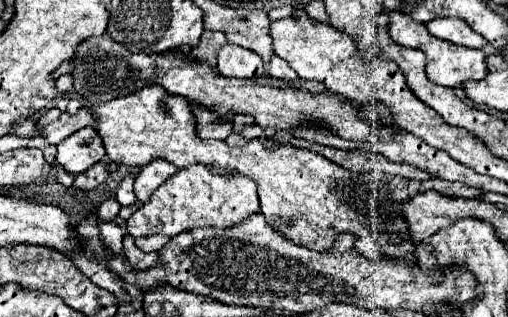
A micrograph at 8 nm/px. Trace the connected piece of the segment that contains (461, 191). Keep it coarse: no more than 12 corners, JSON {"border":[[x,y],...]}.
{"border":[[443,179],[423,181],[419,191],[435,189],[449,197],[481,197],[483,189]]}

